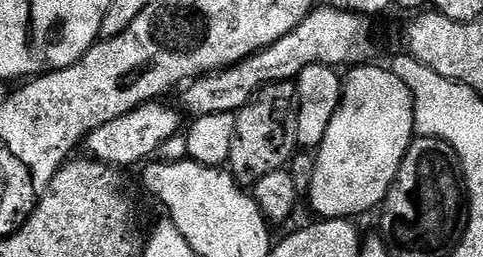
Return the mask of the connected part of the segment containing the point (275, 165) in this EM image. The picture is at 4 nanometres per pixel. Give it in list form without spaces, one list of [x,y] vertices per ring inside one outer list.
[[[293,82],[271,83],[262,88],[241,111],[237,112],[236,137],[228,170],[243,188],[253,188],[268,173],[283,170],[299,150],[296,137],[298,89]]]

